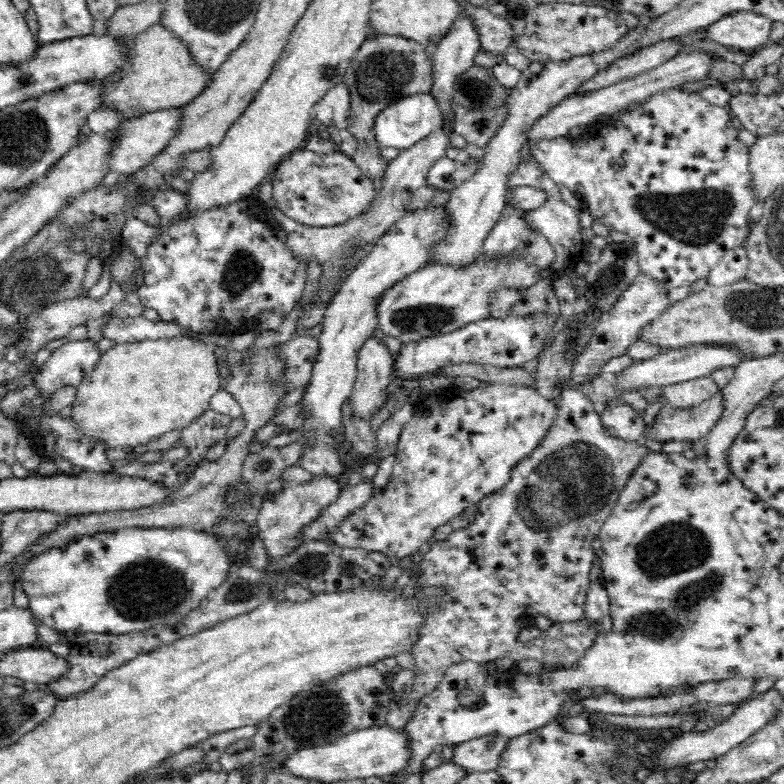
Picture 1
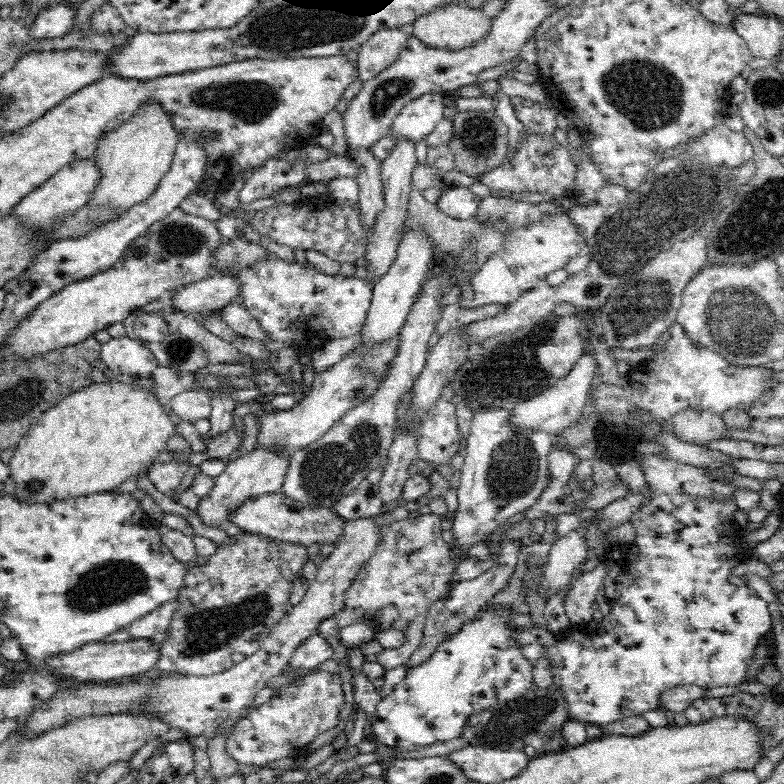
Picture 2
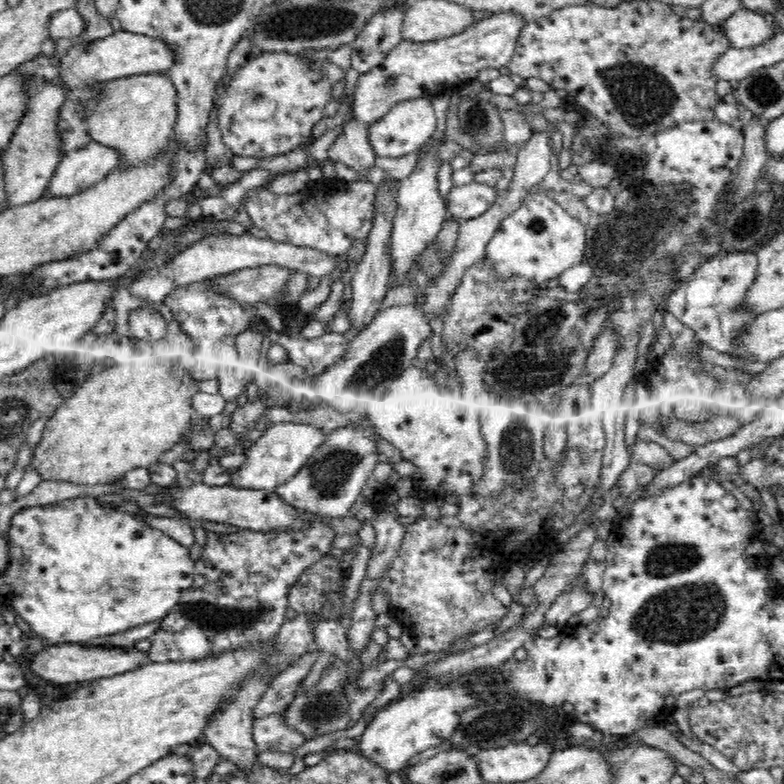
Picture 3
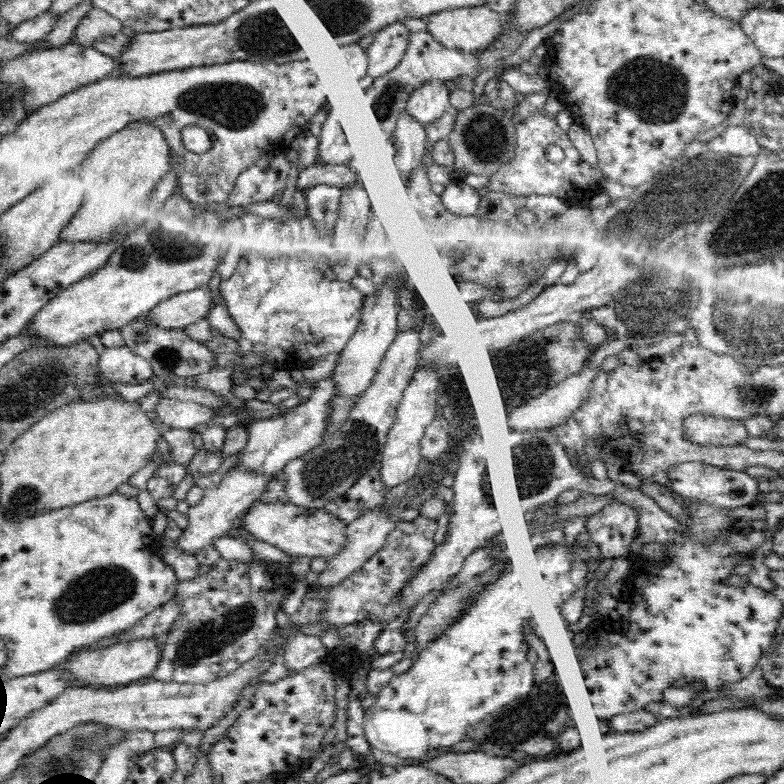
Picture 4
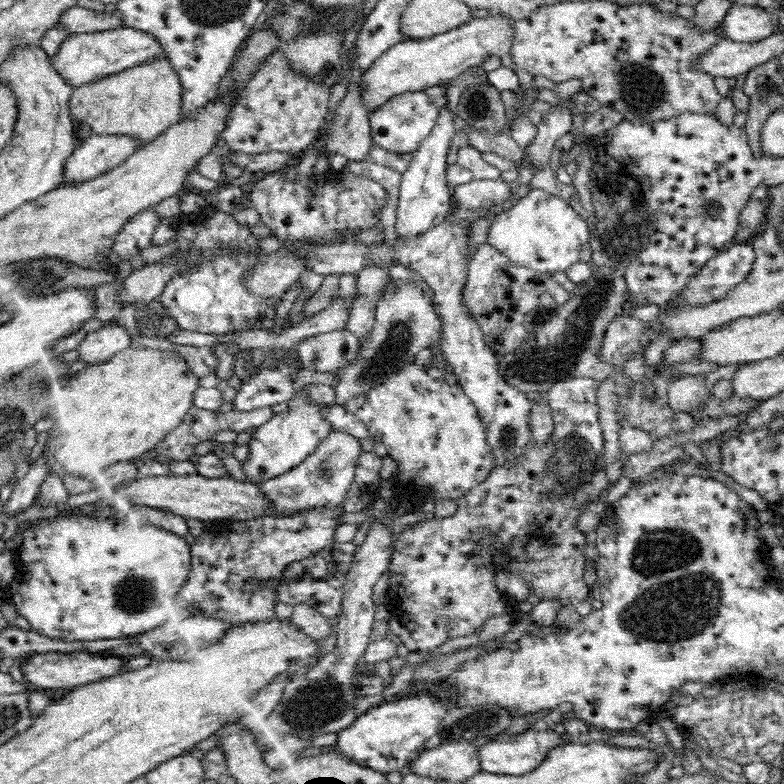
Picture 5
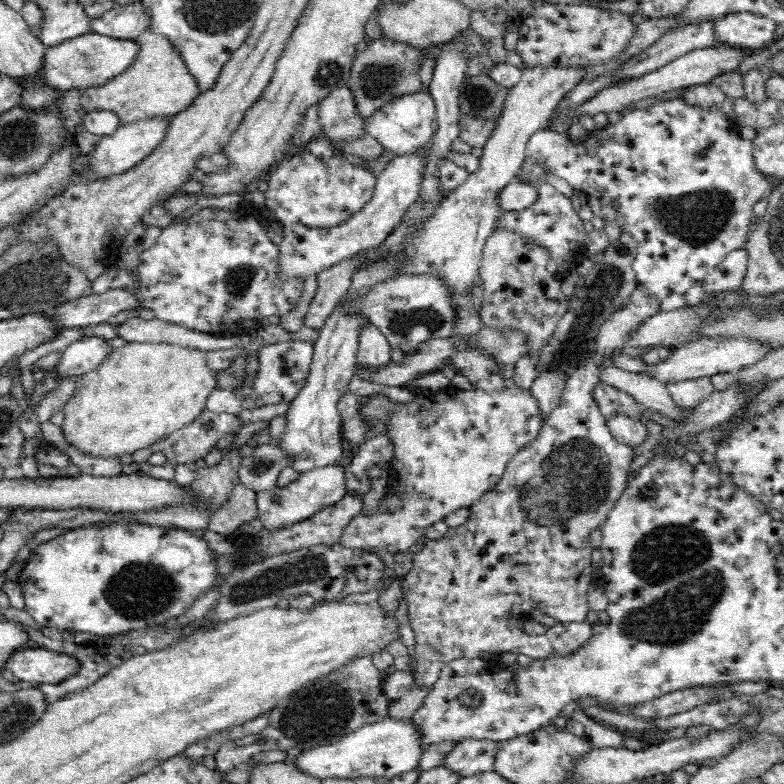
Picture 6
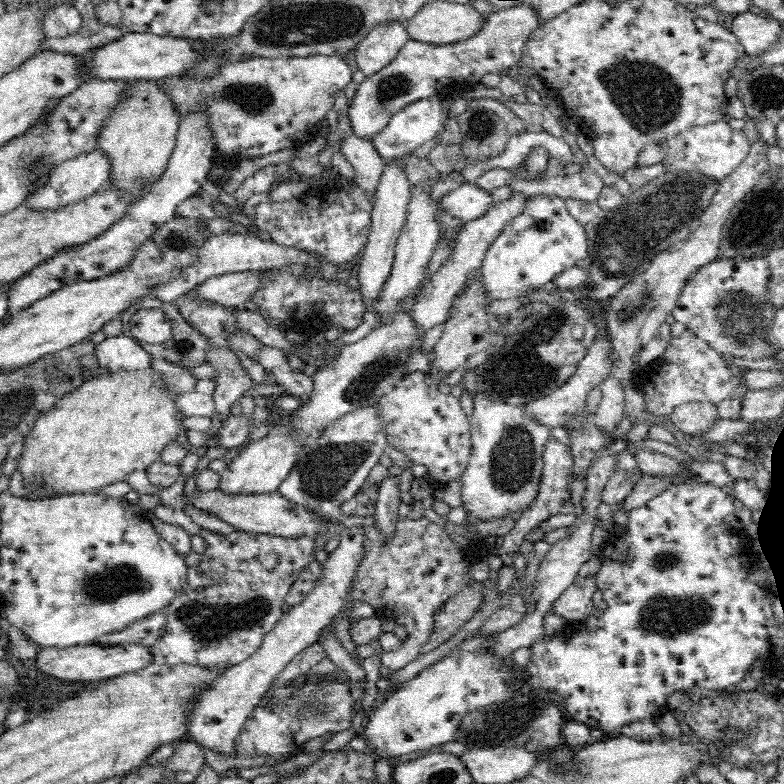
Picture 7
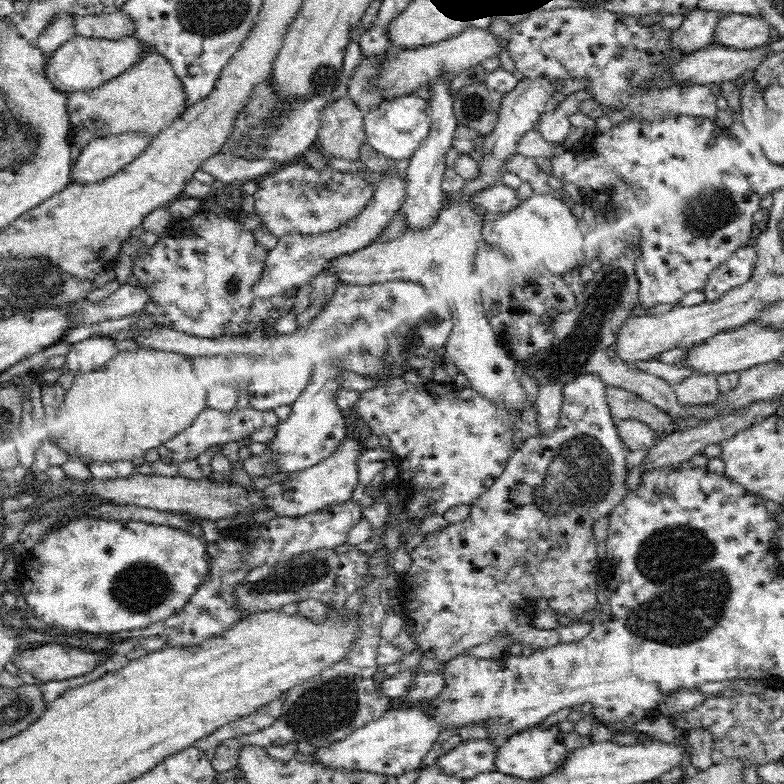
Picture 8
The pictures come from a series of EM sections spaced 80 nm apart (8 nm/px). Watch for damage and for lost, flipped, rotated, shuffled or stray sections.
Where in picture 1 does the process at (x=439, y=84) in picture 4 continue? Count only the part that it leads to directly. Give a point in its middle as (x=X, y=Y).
(x=411, y=120)

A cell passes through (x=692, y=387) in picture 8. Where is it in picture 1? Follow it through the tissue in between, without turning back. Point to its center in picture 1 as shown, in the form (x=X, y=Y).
(x=683, y=395)

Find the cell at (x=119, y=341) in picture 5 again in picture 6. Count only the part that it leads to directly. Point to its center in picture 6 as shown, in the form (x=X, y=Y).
(x=84, y=356)

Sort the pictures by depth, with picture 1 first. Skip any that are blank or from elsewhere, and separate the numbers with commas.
1, 6, 8, 5, 3, 7, 2, 4

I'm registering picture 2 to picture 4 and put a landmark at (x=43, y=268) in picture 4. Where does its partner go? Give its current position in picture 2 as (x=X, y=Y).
(x=49, y=262)

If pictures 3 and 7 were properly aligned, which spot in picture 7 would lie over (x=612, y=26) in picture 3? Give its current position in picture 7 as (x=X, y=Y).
(x=616, y=26)

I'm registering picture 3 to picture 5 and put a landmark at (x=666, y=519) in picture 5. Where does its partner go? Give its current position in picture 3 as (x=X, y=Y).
(x=673, y=524)

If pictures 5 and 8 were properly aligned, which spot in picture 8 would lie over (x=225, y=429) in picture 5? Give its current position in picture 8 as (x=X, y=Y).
(x=234, y=432)

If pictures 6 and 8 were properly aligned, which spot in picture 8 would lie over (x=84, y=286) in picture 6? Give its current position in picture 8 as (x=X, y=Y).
(x=78, y=288)

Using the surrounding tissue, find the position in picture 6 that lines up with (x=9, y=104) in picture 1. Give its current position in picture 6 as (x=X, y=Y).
(x=9, y=104)

